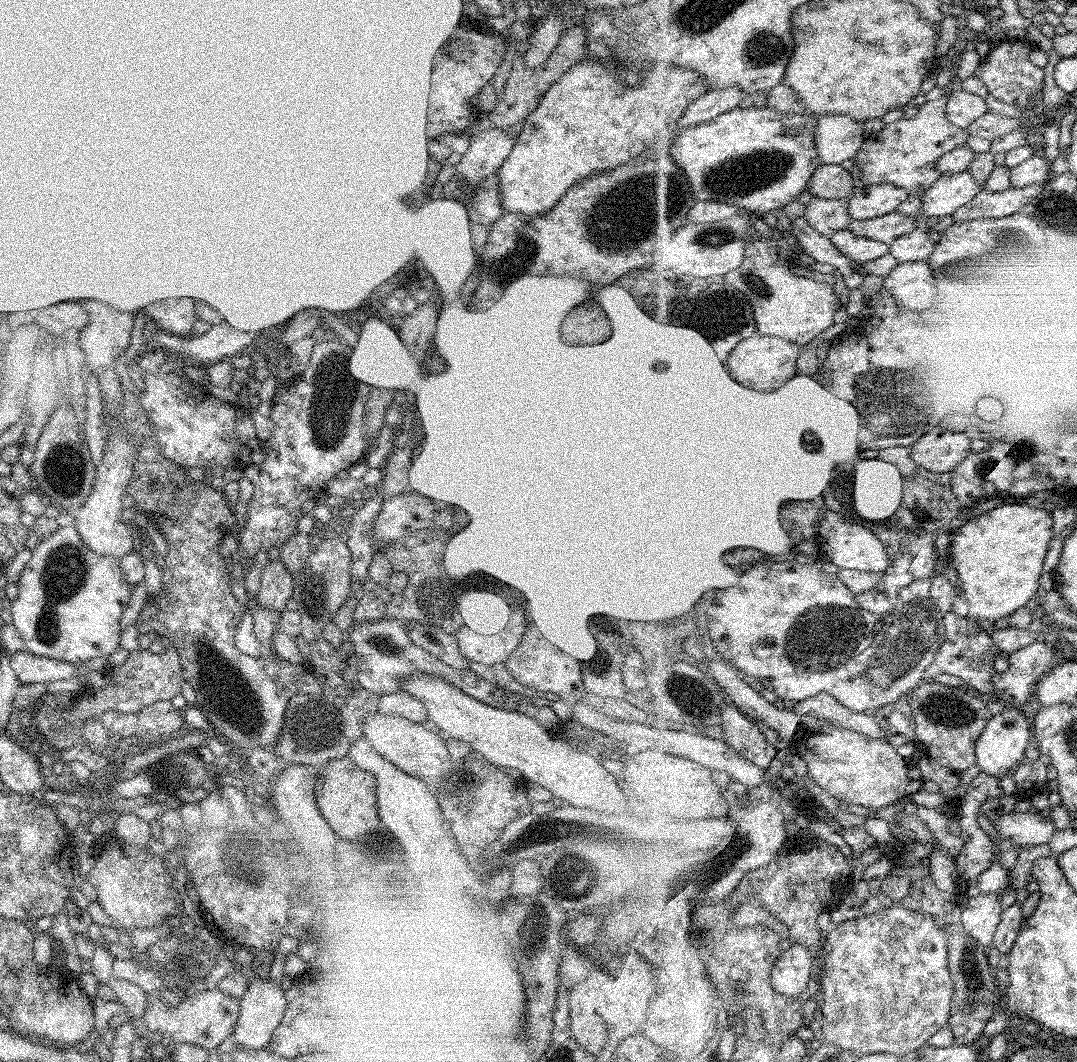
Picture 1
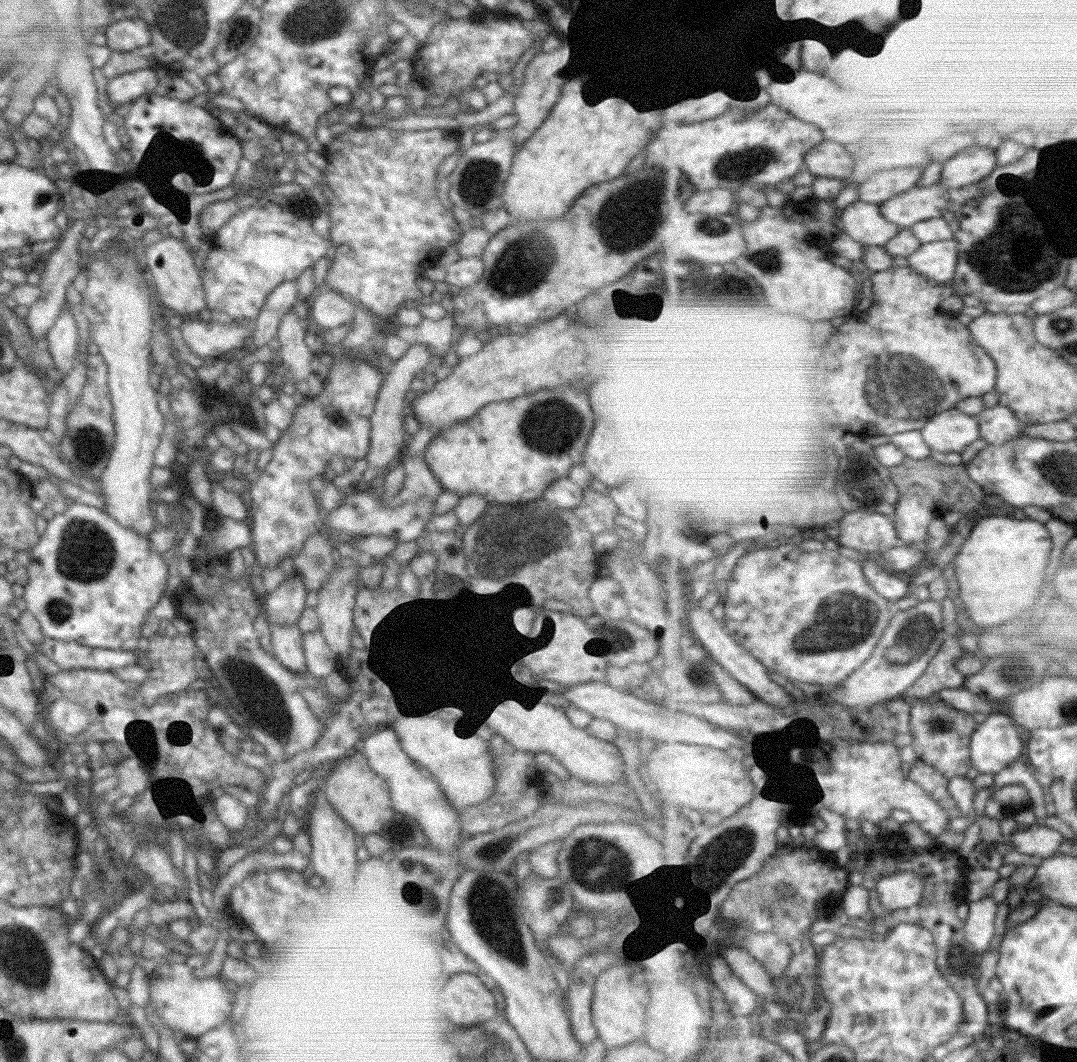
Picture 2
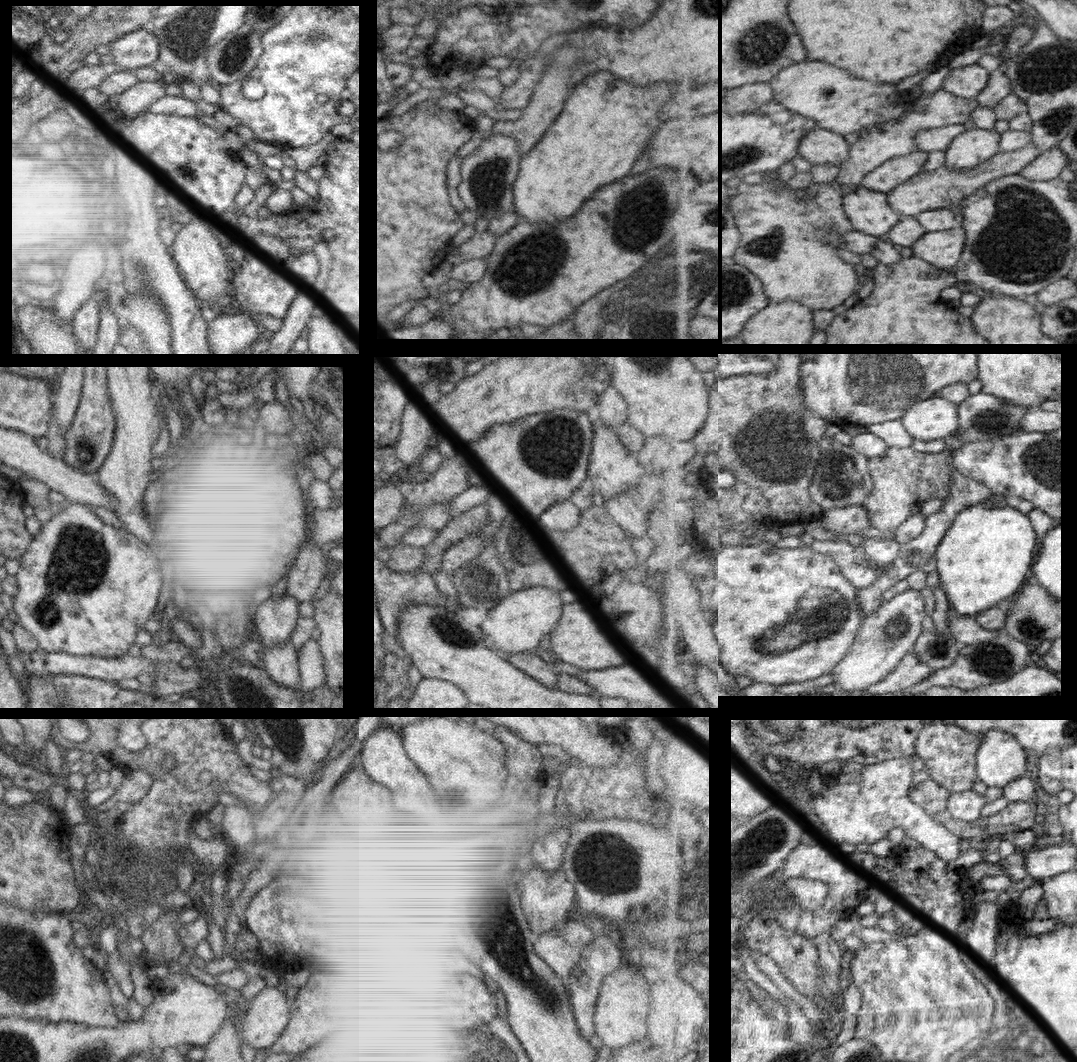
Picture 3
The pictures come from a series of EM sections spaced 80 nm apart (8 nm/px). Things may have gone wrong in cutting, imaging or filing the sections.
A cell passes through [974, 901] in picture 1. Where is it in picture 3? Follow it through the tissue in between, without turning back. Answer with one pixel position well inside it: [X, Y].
[982, 940]

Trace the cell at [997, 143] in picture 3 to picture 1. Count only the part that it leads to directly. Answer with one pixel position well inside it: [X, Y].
[952, 191]

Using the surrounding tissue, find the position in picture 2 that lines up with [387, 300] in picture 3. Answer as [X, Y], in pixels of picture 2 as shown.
[383, 302]

